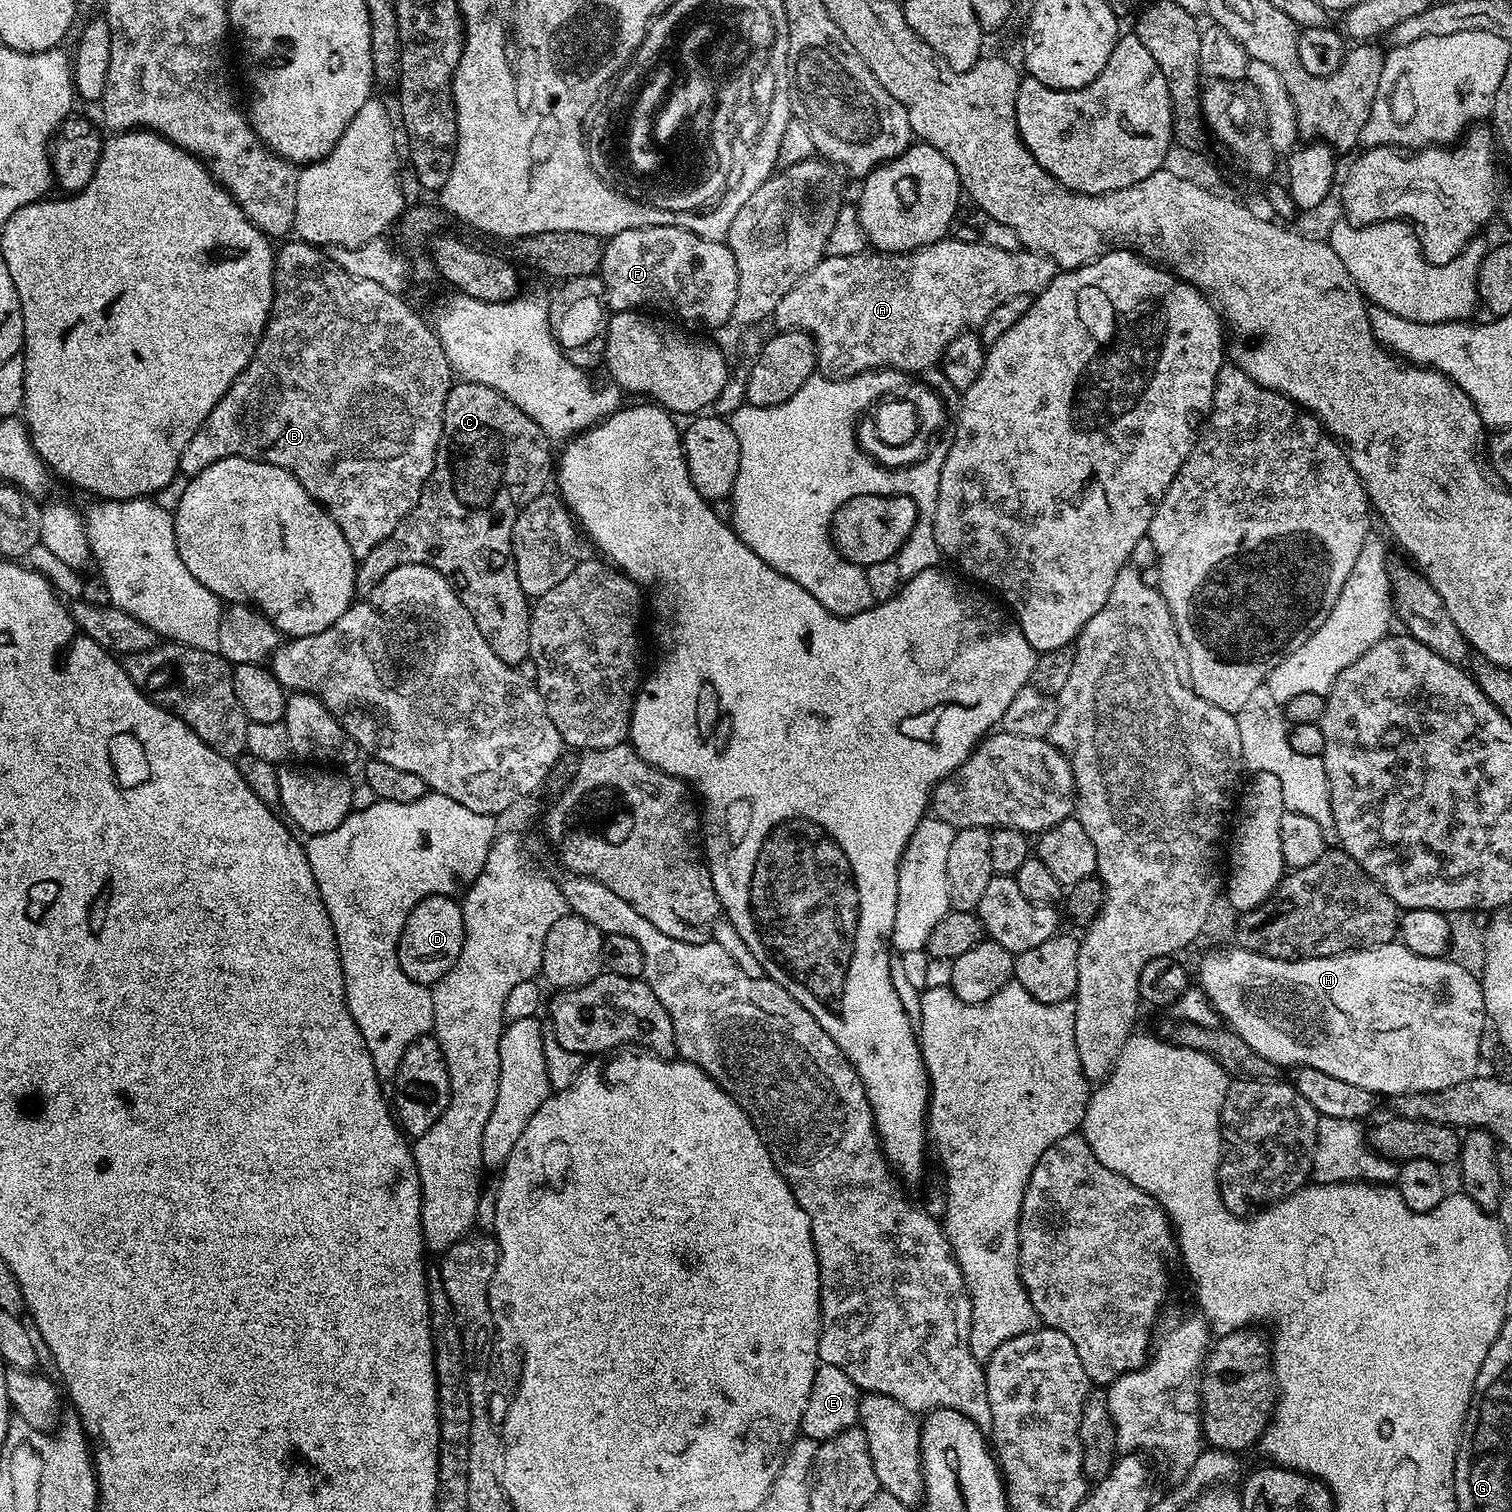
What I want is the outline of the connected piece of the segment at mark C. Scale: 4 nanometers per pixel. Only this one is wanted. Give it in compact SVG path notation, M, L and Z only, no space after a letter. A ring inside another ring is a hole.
M453 383L444 403L444 425L440 445L436 451L436 464L424 483L424 489L415 506L389 536L370 554L359 557L356 566L356 596L367 598L374 589L388 580L390 570L403 564L425 564L441 572L456 589L458 598L474 618L482 638L490 642L490 650L513 666L529 659L530 600L518 586L518 570L512 553L512 527L523 505L545 495L554 472L553 441L514 402L510 402L498 390L485 384Z

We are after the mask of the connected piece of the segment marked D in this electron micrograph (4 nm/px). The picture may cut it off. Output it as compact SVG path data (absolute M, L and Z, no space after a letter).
M428 896L419 900L406 918L406 926L398 942L398 962L406 978L431 986L447 974L454 962L458 962L463 941L463 907L451 896Z

